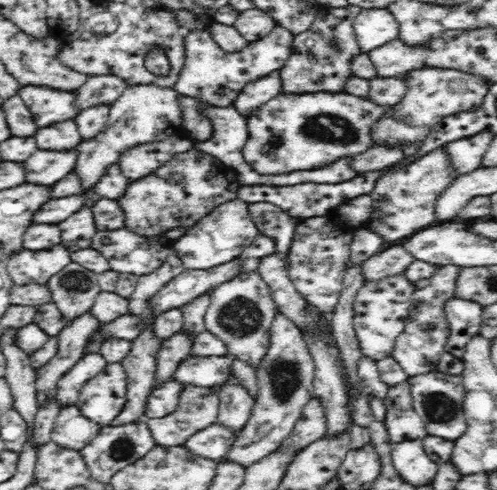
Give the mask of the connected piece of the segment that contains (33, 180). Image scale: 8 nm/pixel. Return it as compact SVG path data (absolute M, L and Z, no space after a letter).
M78 148L72 151L38 150L24 164L26 183L51 186L71 174L78 160Z

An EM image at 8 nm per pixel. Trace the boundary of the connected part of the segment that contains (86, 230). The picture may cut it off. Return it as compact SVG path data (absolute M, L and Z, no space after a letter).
M91 187L84 189L84 197L86 197L84 206L58 224L62 231L61 244L68 251L80 251L84 250L84 248L90 248L92 246L92 238L98 232L91 206L100 196Z

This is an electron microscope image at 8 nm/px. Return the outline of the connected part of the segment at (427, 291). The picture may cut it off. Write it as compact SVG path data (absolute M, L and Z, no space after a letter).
M446 265L439 267L429 278L430 284L422 289L416 289L410 297L410 308L405 318L403 331L396 337L392 357L404 369L404 373L412 376L435 371L441 354L449 337L449 324L444 312L444 304L453 297L456 279L460 266Z

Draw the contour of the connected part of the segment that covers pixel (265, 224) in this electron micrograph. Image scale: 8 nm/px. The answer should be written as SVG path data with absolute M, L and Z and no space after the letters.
M270 202L248 204L248 212L256 223L259 233L273 240L276 253L284 259L287 268L287 256L296 234L296 218Z

